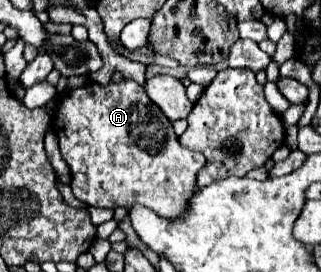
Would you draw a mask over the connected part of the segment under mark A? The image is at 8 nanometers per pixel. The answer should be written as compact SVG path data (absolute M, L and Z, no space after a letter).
M111 81L109 85L85 83L79 89L65 91L57 95L51 127L59 139L59 149L63 159L71 169L71 189L73 195L93 207L131 207L133 203L141 203L147 209L155 211L161 217L175 219L187 211L187 197L195 191L195 175L205 165L205 157L199 151L185 149L175 131L173 123L163 115L163 111L147 97L145 89L131 81Z

